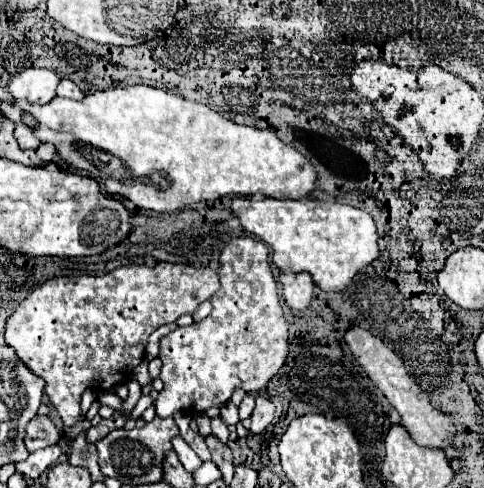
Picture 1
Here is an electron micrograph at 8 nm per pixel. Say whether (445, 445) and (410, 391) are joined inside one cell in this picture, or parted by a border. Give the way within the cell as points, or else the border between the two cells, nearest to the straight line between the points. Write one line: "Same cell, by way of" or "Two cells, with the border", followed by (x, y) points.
Same cell, by way of (429, 418)

